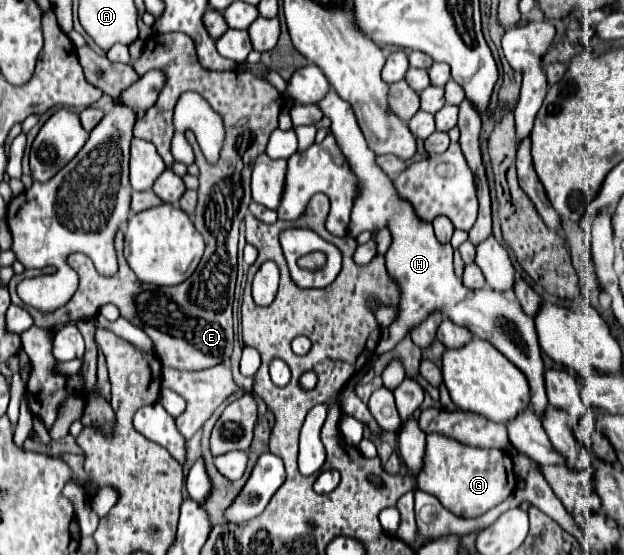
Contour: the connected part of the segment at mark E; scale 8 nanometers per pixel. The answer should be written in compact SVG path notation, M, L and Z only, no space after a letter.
M173 32L173 34L151 34L145 42L145 52L141 54L139 60L133 62L133 68L143 74L149 70L161 70L165 74L165 90L161 90L159 100L155 102L153 108L149 108L143 118L137 118L137 124L133 128L135 138L155 138L155 126L173 126L173 108L175 102L179 100L179 96L187 90L193 90L197 94L201 94L215 112L219 112L225 120L225 128L227 128L227 140L221 152L221 160L217 166L211 166L205 156L201 154L199 146L193 146L195 156L197 156L197 166L201 170L199 176L199 204L195 210L195 226L201 232L201 236L205 238L205 254L203 260L199 262L197 270L181 284L177 286L169 286L169 288L159 288L159 286L151 286L141 282L133 270L129 268L129 264L125 262L123 254L125 236L117 232L115 238L115 248L117 248L117 256L119 256L119 272L111 278L99 276L99 272L95 270L93 262L75 252L67 258L67 264L79 274L79 288L77 294L73 294L71 302L57 308L55 312L49 314L33 314L35 318L35 326L53 330L59 324L67 324L67 320L75 322L75 320L85 320L85 318L93 318L99 308L107 302L115 304L121 310L121 316L125 316L129 322L133 322L135 326L143 328L143 332L153 340L153 346L157 350L157 356L161 360L163 366L169 368L177 368L177 370L205 370L211 366L217 366L217 360L221 358L229 358L233 352L233 316L231 316L231 304L233 304L233 290L235 290L235 278L237 278L237 242L239 242L239 226L243 222L243 216L249 210L251 204L251 170L253 164L257 160L257 154L261 154L269 142L271 132L279 126L279 112L283 106L283 96L279 94L279 90L267 82L265 78L255 78L251 74L245 74L241 70L227 70L227 72L209 72L203 70L201 64L197 62L195 56L195 46L193 40L181 32Z

